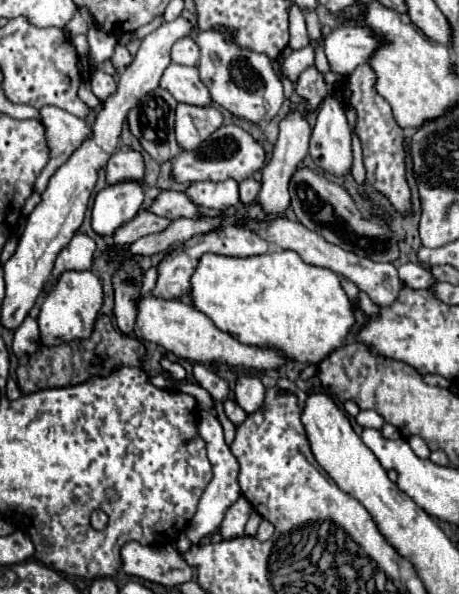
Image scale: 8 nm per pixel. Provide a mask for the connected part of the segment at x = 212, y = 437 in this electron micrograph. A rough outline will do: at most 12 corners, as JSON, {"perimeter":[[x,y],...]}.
{"perimeter":[[200,413],[214,477],[204,489],[186,537],[200,543],[220,529],[238,501],[238,459],[220,421]]}

